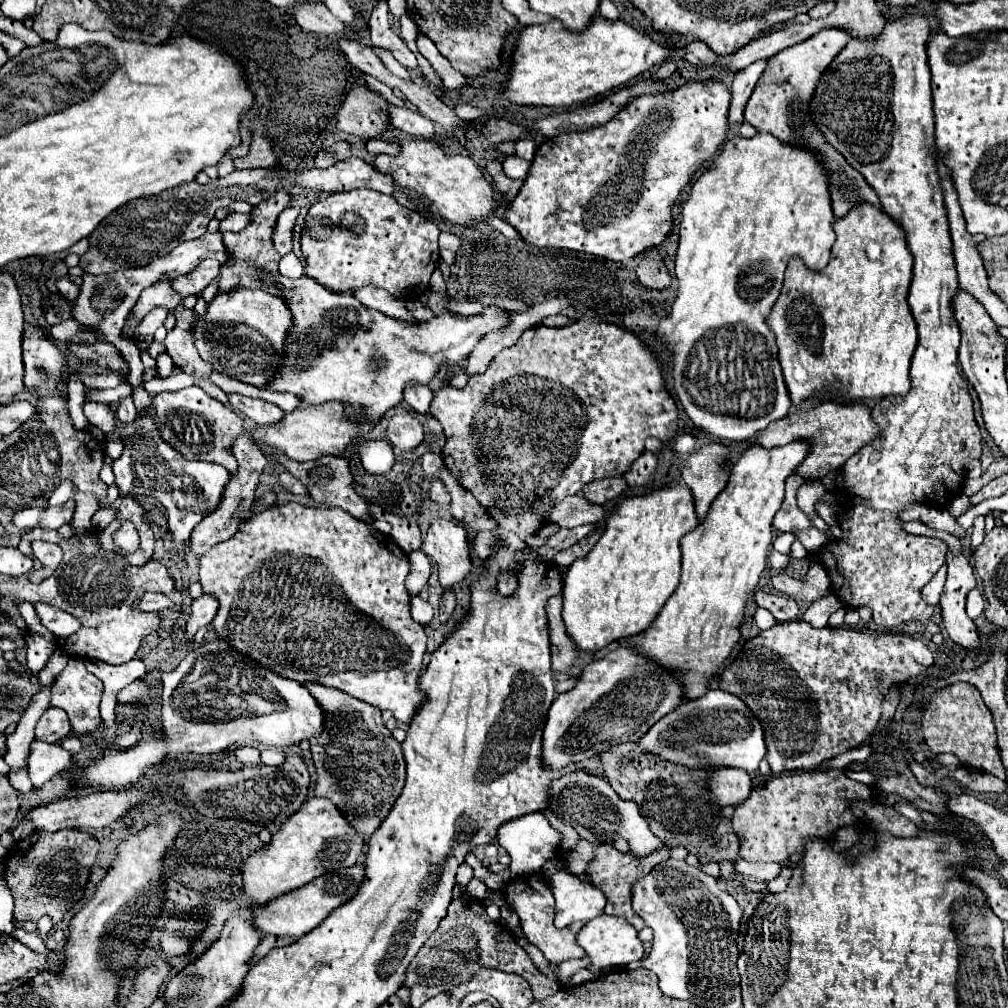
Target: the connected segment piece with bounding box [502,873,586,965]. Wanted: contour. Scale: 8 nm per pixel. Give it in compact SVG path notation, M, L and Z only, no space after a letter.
M536 873L528 875L528 877L514 877L508 881L508 885L504 887L502 893L504 893L506 903L518 913L520 927L522 927L526 939L530 943L534 943L550 963L558 965L568 959L586 955L584 949L576 943L576 935L582 929L582 923L572 923L566 929L554 927L554 921L552 921L554 919L554 895L552 895L552 887L548 885L548 881L544 877L540 877Z

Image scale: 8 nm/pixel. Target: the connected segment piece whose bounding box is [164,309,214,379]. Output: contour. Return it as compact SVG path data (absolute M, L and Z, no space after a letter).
M174 309L174 315L176 315L176 327L168 333L168 337L164 341L168 355L172 357L174 365L182 367L192 377L196 377L196 379L208 377L214 369L210 363L200 359L200 355L196 353L192 335L190 335L192 323L194 323L194 311Z

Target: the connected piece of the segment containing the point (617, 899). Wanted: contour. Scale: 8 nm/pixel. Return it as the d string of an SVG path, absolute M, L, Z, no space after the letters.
M600 845L596 849L596 857L592 861L592 865L588 867L588 875L592 879L592 883L604 891L606 899L608 899L608 905L604 909L606 915L620 915L624 917L630 925L634 925L636 931L644 929L644 921L632 911L632 905L630 905L630 887L644 875L648 875L652 871L654 865L658 865L660 861L666 861L670 857L670 847L664 845L664 849L656 849L656 853L650 853L648 857L632 857L632 853L620 853L618 849L610 847L610 845Z

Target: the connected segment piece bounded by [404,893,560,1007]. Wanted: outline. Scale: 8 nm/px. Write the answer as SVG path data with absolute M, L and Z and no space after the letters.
M462 893L460 901L464 901L466 905L462 907L460 903L456 903L456 905L450 903L448 915L440 921L438 929L432 933L432 937L424 943L420 953L410 963L404 985L410 987L410 1005L412 1007L422 1007L422 1003L426 1003L430 997L434 997L442 991L448 991L454 985L460 985L462 981L468 981L476 973L476 969L480 969L482 965L498 967L502 971L524 977L530 983L536 999L548 997L560 989L554 979L548 979L534 967L534 963L530 961L526 951L518 947L512 933L502 923L492 923L488 919L482 901L470 897L468 893Z

